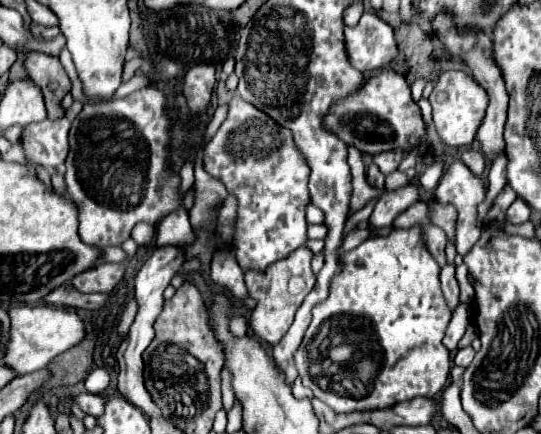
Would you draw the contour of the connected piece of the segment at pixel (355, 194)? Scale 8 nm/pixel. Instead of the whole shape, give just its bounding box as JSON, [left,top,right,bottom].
[348,147,384,215]

